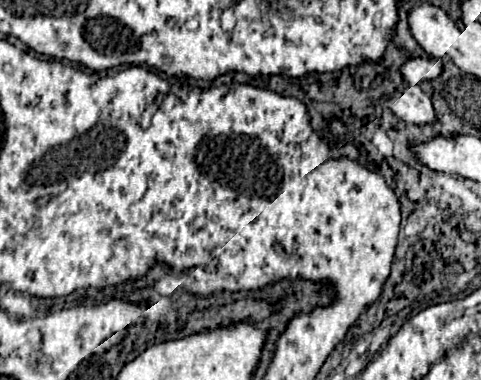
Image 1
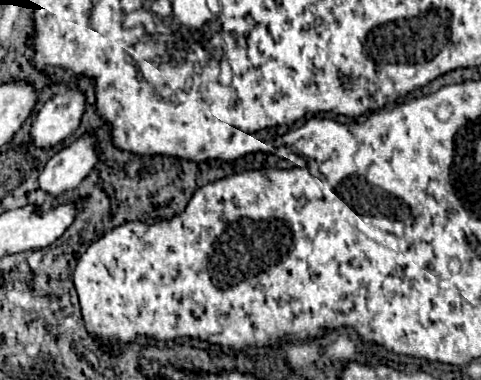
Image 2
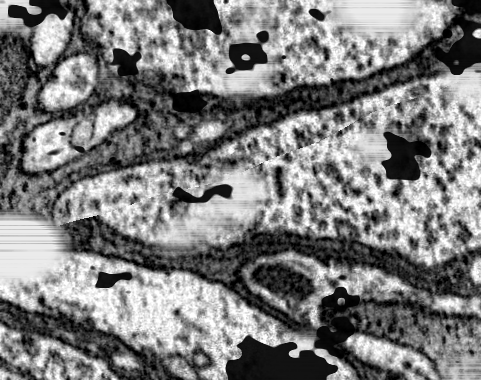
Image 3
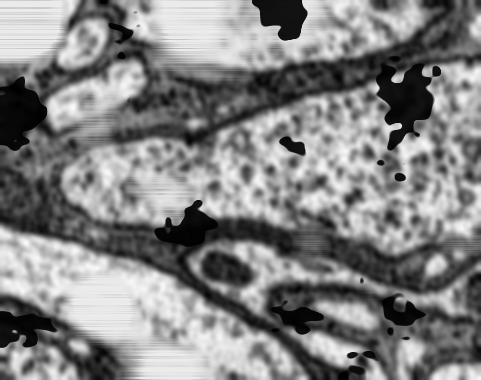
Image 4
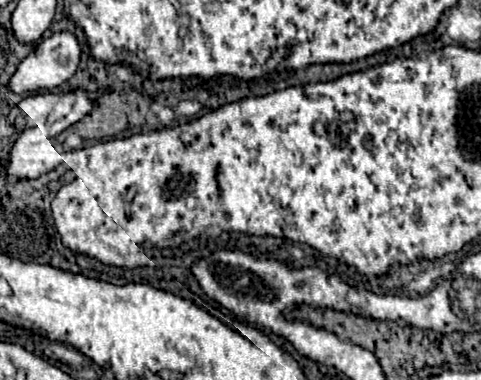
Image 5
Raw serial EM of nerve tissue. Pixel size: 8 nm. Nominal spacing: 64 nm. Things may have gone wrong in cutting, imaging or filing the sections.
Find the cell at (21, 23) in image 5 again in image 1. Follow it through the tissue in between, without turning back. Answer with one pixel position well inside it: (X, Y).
(435, 32)

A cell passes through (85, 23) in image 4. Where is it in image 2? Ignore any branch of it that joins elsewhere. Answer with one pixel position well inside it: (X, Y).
(65, 170)

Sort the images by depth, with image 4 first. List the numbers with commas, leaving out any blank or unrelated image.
4, 3, 5, 2, 1

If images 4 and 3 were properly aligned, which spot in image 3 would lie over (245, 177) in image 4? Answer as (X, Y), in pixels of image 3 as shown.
(282, 185)

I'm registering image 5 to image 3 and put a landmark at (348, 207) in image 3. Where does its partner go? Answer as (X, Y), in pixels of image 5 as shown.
(290, 202)

